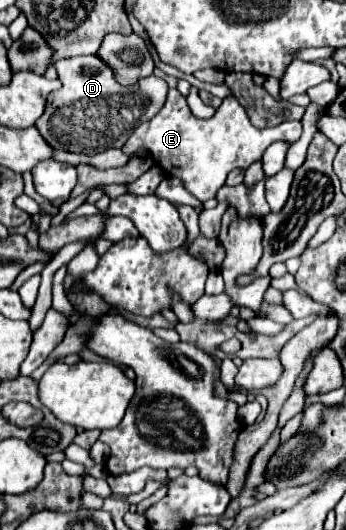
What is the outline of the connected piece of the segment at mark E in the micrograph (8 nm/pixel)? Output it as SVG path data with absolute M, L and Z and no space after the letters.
M171 88L167 92L167 102L165 106L161 108L161 112L151 118L149 122L143 122L139 128L135 128L135 132L129 136L127 144L121 148L123 152L127 152L129 156L135 154L135 152L147 152L151 154L151 158L161 164L163 172L167 176L175 176L183 182L185 190L189 194L193 194L199 202L205 202L209 198L215 198L215 192L225 184L225 178L227 174L233 170L233 168L249 168L251 162L255 160L261 160L263 152L267 150L269 144L277 142L277 140L287 140L287 142L297 142L299 136L302 134L302 124L301 121L284 121L275 126L275 128L265 128L265 130L259 130L259 128L253 128L249 124L249 118L245 116L245 110L243 106L237 102L237 98L233 94L229 94L227 98L223 98L223 104L215 110L215 116L207 118L207 120L199 120L195 116L189 114L189 108L187 108L187 102L185 98L181 96L179 90Z

